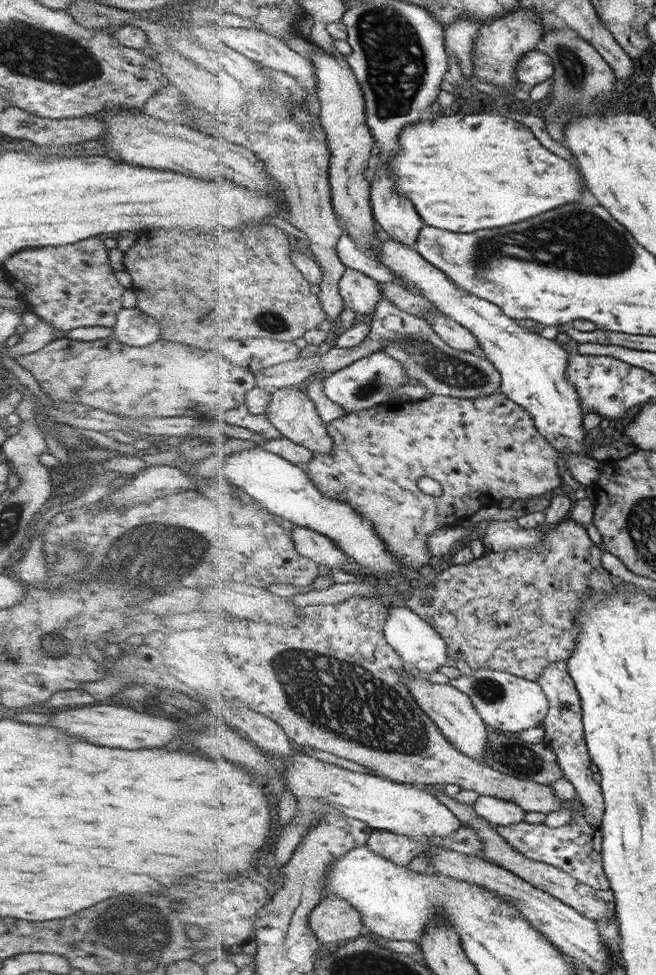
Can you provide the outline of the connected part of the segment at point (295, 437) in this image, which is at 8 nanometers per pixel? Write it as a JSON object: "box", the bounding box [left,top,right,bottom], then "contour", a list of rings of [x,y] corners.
{"box":[266,388,335,453],"contour":[[[305,388],[278,389],[272,394],[266,417],[282,431],[284,437],[311,448],[315,453],[331,453],[334,450],[335,442],[329,432],[330,425],[321,417],[317,402]]]}

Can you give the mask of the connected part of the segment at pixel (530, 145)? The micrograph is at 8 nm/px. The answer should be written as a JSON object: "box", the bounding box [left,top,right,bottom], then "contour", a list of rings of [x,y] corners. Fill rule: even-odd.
{"box":[382,111,582,234],"contour":[[[461,111],[454,116],[433,115],[430,121],[406,127],[400,144],[400,153],[382,168],[388,168],[392,179],[398,178],[400,192],[410,196],[425,222],[436,228],[464,234],[484,228],[502,228],[568,202],[578,202],[582,196],[576,168],[546,150],[526,126],[502,116]]]}

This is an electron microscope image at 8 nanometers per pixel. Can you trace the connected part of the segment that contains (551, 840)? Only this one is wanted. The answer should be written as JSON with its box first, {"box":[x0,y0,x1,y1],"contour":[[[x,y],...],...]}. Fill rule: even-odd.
{"box":[493,821,611,891],"contour":[[[525,821],[517,825],[493,827],[501,834],[506,842],[521,852],[526,858],[543,862],[568,873],[578,882],[586,884],[599,891],[611,890],[602,865],[603,836],[600,826],[591,826],[583,821],[573,821],[556,828],[546,823],[529,824]]]}

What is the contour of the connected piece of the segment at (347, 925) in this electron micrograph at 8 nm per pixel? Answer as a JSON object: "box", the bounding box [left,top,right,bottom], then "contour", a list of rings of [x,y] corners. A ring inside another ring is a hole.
{"box":[311,896,364,942],"contour":[[[341,896],[326,897],[311,916],[311,925],[322,942],[340,942],[362,936],[364,918]]]}

